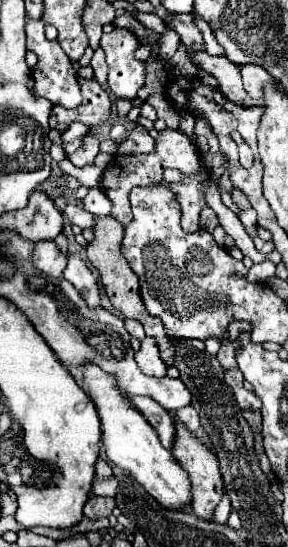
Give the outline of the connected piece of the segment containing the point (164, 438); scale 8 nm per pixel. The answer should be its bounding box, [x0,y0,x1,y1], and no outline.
[127,395,175,449]

